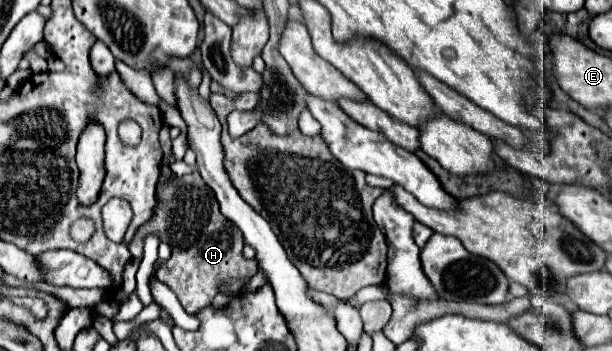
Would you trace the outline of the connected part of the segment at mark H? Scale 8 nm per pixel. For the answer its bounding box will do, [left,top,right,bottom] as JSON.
[140,174,256,315]

